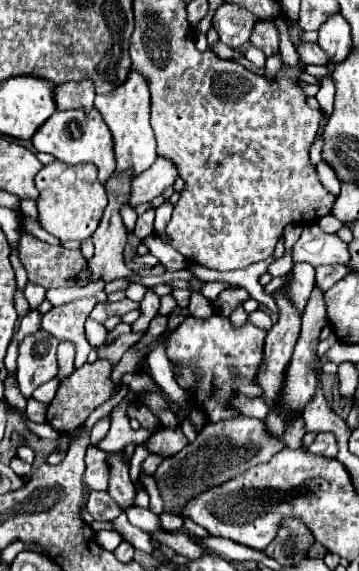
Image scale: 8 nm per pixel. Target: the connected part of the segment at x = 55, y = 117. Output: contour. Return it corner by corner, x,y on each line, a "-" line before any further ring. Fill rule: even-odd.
97,109
89,115
83,111
55,111
33,135
31,143
35,151
49,153
67,165
93,163
99,169
99,181
105,183
115,171
115,157
111,157
111,133

